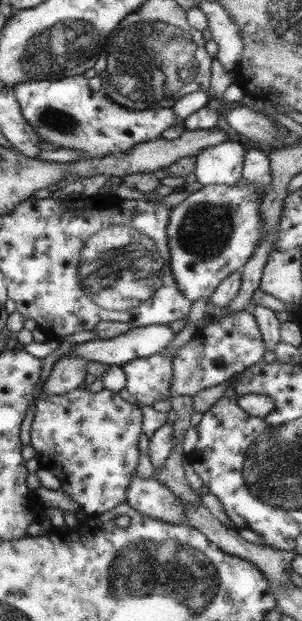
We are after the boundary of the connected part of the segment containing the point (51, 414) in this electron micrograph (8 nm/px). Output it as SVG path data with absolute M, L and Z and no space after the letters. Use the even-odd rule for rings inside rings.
M85 386L78 387L69 391L68 393L64 393L64 395L52 395L51 393L40 393L37 397L36 406L35 406L35 414L33 416L33 420L30 426L30 447L34 449L37 453L37 458L33 465L46 466L47 470L56 477L56 479L60 482L60 489L67 493L72 501L75 501L80 510L84 515L88 515L88 518L91 515L101 514L113 507L116 507L118 504L125 502L125 489L130 481L130 478L134 476L134 468L138 463L138 457L140 452L137 450L136 444L138 441L138 436L142 433L141 429L141 413L140 407L136 404L129 403L128 401L120 398L117 392L108 391L108 389L102 388L98 392L90 392L86 389Z

